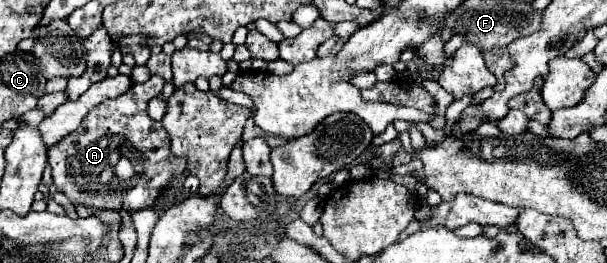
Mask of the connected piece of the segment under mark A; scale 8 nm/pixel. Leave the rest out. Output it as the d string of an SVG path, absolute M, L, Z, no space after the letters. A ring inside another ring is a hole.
M151 76L143 84L133 84L125 94L95 106L83 118L79 130L49 148L47 154L53 182L73 204L109 210L125 208L127 212L153 208L171 180L183 174L185 158L173 156L167 130L161 122L147 116L147 104L161 94L163 84L165 80L161 76ZM121 146L127 148L125 160L119 152ZM121 166L127 166L125 174L121 172Z

